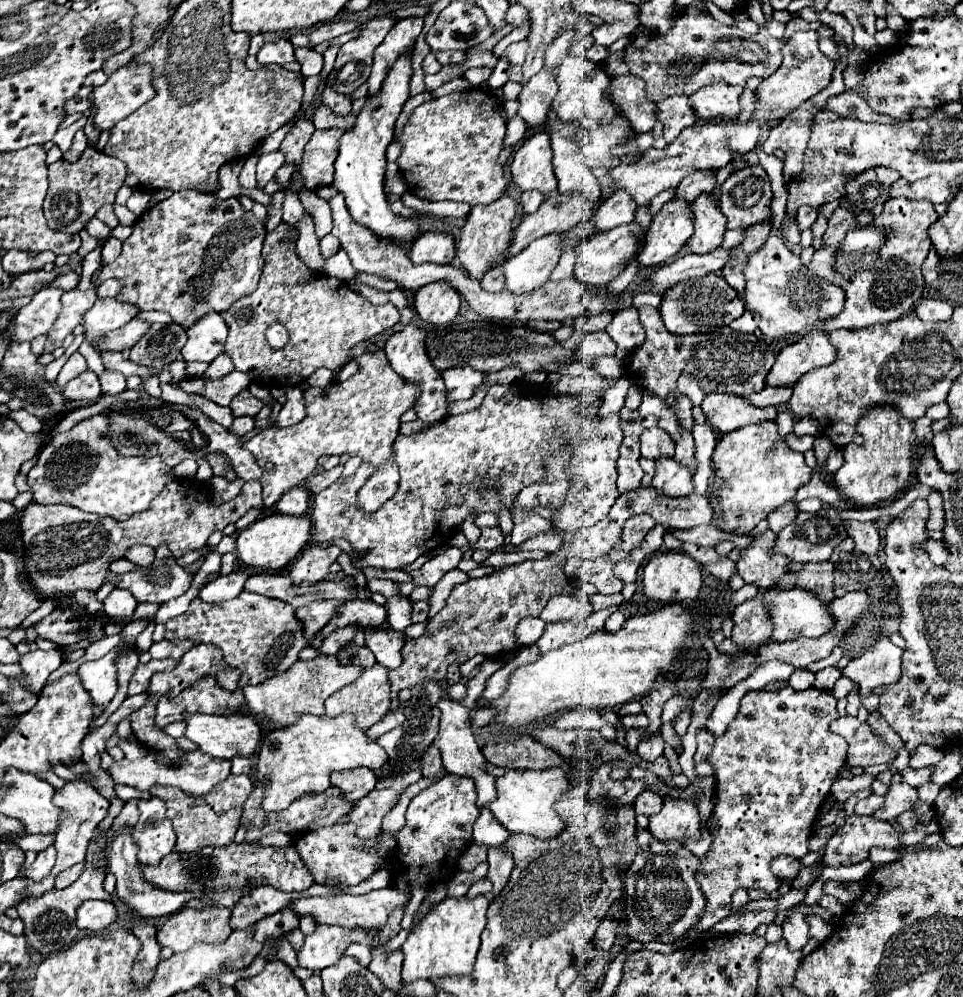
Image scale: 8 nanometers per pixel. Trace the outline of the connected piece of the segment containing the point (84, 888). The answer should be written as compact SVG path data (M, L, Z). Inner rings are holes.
M96 829L90 839L90 845L88 845L88 853L84 859L84 871L78 877L78 881L74 881L64 891L52 889L52 891L44 893L44 897L32 899L32 901L22 901L16 907L20 913L20 919L24 923L24 937L28 939L28 945L32 947L32 951L36 951L42 957L58 953L76 941L76 937L78 937L76 911L84 901L89 899L112 901L112 896L102 889L102 883L106 877L106 855L104 855L104 849L98 845L98 837L100 837L100 833Z

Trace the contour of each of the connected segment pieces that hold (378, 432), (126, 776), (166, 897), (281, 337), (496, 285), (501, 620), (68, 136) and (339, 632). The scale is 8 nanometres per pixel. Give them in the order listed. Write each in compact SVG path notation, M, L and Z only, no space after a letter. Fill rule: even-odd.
M385 332L376 337L377 352L364 353L358 357L356 361L360 371L348 381L328 383L326 387L310 387L304 393L306 417L300 423L284 429L264 429L244 443L244 449L248 449L262 467L258 481L264 489L266 507L272 507L288 487L300 485L310 473L314 473L316 461L322 455L358 455L364 463L378 467L378 473L374 473L358 493L358 505L364 511L380 509L396 493L400 477L396 463L392 461L392 443L398 437L400 417L404 411L414 407L420 395L420 387L402 379L390 367L384 347L392 334ZM268 463L274 465L270 471L266 471Z
M148 751L146 757L142 759L136 759L136 761L122 759L122 761L112 763L108 773L114 779L114 783L138 787L142 791L148 791L152 785L174 785L186 791L188 795L204 795L208 793L208 789L212 789L216 783L224 781L230 775L230 761L210 757L208 753L202 753L202 751L192 751L180 763L172 763L162 753Z
M126 827L124 831L120 831L116 835L116 839L112 841L110 853L108 853L108 871L114 873L116 877L116 895L120 901L124 901L132 913L136 913L138 917L146 919L146 917L168 917L170 913L180 911L190 899L196 897L194 891L170 891L170 889L162 889L158 885L152 885L150 881L144 879L140 863L136 861L136 843L132 841L132 827Z
M272 325L272 327L268 329L268 333L266 333L266 339L270 341L272 347L280 349L280 347L284 347L284 343L288 341L288 331L286 331L282 325Z
M500 267L490 269L480 283L482 283L482 287L486 291L502 291L504 289L504 273L502 273L502 269Z
M562 547L544 559L528 559L518 565L496 569L486 577L468 579L466 583L456 585L442 611L428 619L424 635L404 643L400 651L402 665L398 669L390 669L390 711L398 709L396 699L400 689L412 687L424 679L440 681L446 677L446 671L452 663L462 665L476 653L484 653L486 657L494 659L506 659L508 653L516 651L518 643L514 629L520 619L538 617L549 599L556 594L576 592L576 587L562 571L562 565L570 555L572 553Z
M80 117L80 119L74 121L72 125L68 125L68 127L60 127L58 133L56 133L56 137L54 137L54 143L56 143L62 151L66 151L66 149L70 147L70 143L72 143L74 133L76 133L78 129L84 129L84 125L86 125L86 117Z
M352 625L336 629L334 633L330 633L330 635L322 641L322 645L318 647L318 653L320 653L320 655L336 655L340 647L344 647L344 645L348 645L348 641L352 641L354 633L356 633L356 627L352 627Z

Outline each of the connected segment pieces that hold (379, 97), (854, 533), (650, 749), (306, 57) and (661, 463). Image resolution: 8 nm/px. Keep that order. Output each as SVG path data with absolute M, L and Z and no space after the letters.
M404 53L388 71L382 89L376 95L368 95L362 111L356 115L356 123L350 131L340 137L340 155L336 159L334 187L344 195L350 215L376 235L386 239L414 239L420 231L432 229L432 223L440 223L436 217L402 219L390 211L384 195L384 173L386 173L386 147L394 139L394 123L408 99L408 83L412 77L410 53Z
M846 521L848 523L848 535L856 543L856 551L866 555L878 555L880 553L880 535L872 521L860 523L860 521Z
M654 735L654 737L646 737L638 743L638 755L652 763L656 757L660 757L664 753L664 739L660 735Z
M306 47L296 49L296 59L302 65L302 71L300 73L304 77L318 75L322 71L322 55L318 51L314 51L314 49L306 49Z
M660 457L654 461L656 463L656 473L652 479L652 485L660 493L668 493L670 497L684 497L694 491L694 473L674 461L672 457Z

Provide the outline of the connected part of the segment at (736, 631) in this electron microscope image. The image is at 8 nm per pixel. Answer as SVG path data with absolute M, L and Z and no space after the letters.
M760 589L752 601L738 605L732 613L732 641L740 647L736 655L758 655L758 647L772 635L772 619L768 617L768 611L762 609L760 601L762 593L764 589Z

